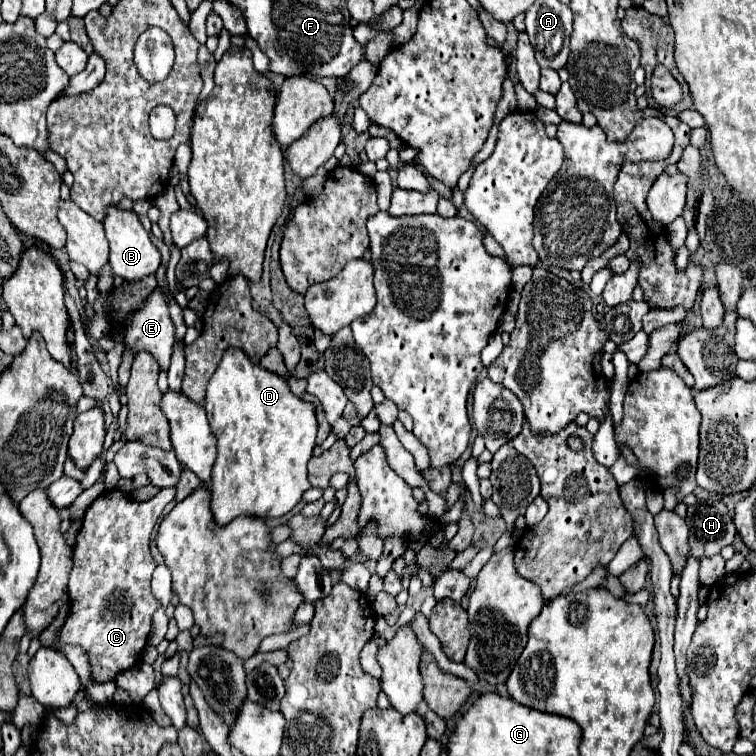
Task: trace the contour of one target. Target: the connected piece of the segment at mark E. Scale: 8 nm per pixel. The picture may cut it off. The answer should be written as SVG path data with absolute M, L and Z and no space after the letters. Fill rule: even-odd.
M156 287L152 291L150 297L146 297L146 303L142 303L142 307L130 315L130 319L126 321L126 337L124 337L124 345L132 347L136 353L146 349L150 351L156 361L160 363L160 369L168 369L170 365L170 357L172 357L172 343L174 343L174 321L170 317L168 311L168 301L170 301L172 291L166 293L164 287Z

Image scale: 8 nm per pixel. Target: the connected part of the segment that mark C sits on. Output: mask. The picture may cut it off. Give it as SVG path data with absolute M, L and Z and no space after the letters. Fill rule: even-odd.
M176 487L160 489L160 493L150 501L132 501L118 489L102 493L84 513L84 525L74 545L74 567L70 571L68 593L70 593L70 615L60 631L62 645L80 645L90 655L94 679L104 683L112 681L116 673L134 667L142 649L146 647L148 633L152 627L152 615L160 607L158 599L150 589L150 577L156 561L150 557L150 535L162 513L162 509L174 499Z

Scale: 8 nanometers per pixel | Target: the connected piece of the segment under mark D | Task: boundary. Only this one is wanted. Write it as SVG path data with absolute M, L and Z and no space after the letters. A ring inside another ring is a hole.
M230 347L226 355L222 355L222 361L212 375L204 399L204 407L208 413L208 421L212 425L212 431L218 439L218 455L216 463L212 467L212 513L218 525L230 523L238 515L250 515L250 517L282 517L286 515L302 497L306 489L310 489L306 463L312 457L312 449L316 445L316 411L314 405L308 401L302 401L290 391L290 385L286 377L280 377L258 363L250 363L248 355L244 351L238 351L238 347Z

